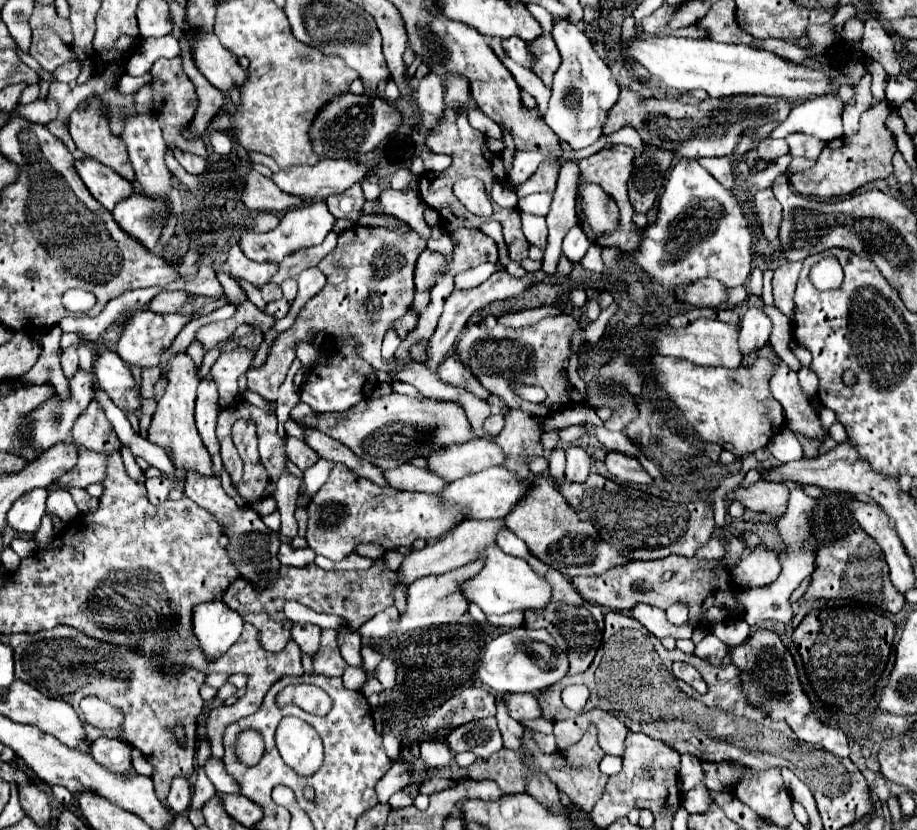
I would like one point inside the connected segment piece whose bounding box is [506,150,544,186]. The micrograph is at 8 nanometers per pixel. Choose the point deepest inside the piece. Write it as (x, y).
(525, 163)

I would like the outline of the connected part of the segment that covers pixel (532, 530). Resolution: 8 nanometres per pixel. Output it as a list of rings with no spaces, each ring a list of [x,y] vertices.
[[[534,474],[532,478],[536,478],[536,490],[532,490],[532,494],[528,494],[520,506],[514,506],[512,514],[508,514],[504,520],[506,526],[526,542],[528,550],[540,562],[558,568],[566,578],[602,574],[612,566],[628,562],[618,550],[612,550],[612,546],[600,540],[596,528],[590,522],[578,520],[576,512],[566,504],[566,500],[544,474]]]

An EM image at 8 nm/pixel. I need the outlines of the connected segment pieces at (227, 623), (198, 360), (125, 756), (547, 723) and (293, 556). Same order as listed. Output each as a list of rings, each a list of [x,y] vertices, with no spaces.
[[[206,602],[194,608],[194,634],[208,658],[222,656],[244,628],[240,614],[224,602]]]
[[[194,340],[186,349],[186,353],[194,360],[197,367],[202,365],[202,361],[205,355],[204,349],[198,341]]]
[[[98,738],[92,744],[90,754],[106,770],[112,770],[114,774],[128,774],[132,770],[130,750],[132,748],[128,748],[124,742],[118,742],[112,738]]]
[[[538,718],[538,720],[527,720],[520,722],[524,728],[532,728],[536,732],[542,732],[542,734],[550,734],[552,732],[552,720],[544,720],[544,718]]]
[[[280,546],[280,552],[278,552],[278,560],[282,564],[288,564],[288,566],[308,566],[308,562],[314,562],[316,554],[310,550],[310,548],[290,548],[290,546]]]

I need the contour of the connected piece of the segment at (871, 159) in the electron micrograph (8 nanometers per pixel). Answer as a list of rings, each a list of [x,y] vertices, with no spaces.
[[[880,102],[866,110],[860,118],[860,130],[852,136],[842,136],[828,142],[814,168],[790,176],[792,186],[804,196],[816,196],[826,200],[832,196],[850,194],[866,182],[886,178],[888,174],[892,174],[892,156],[898,148],[894,134],[884,126],[888,112],[888,102]]]

